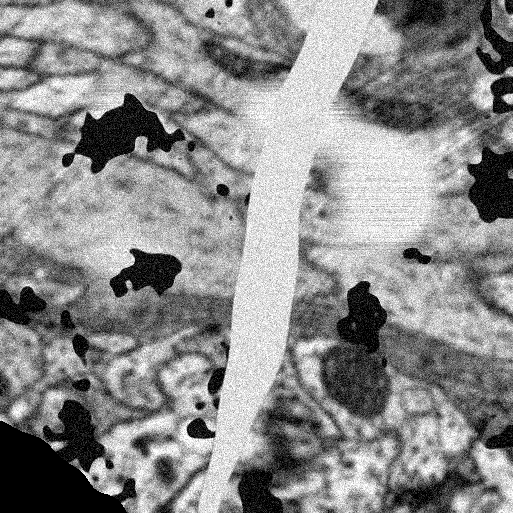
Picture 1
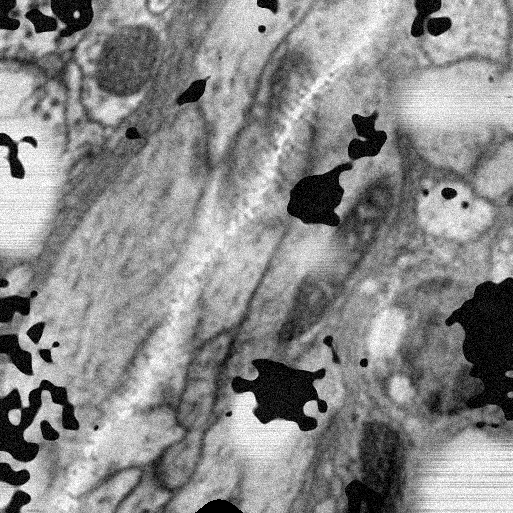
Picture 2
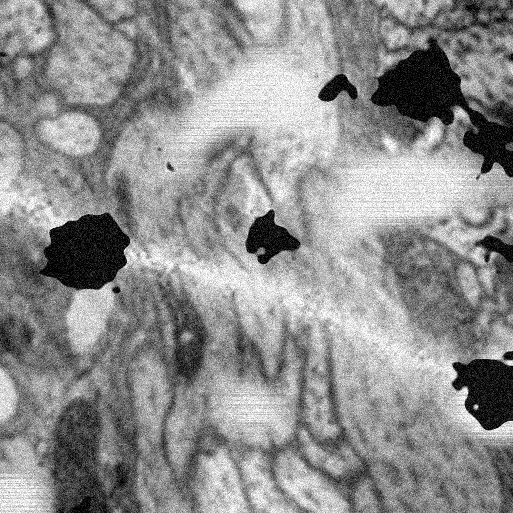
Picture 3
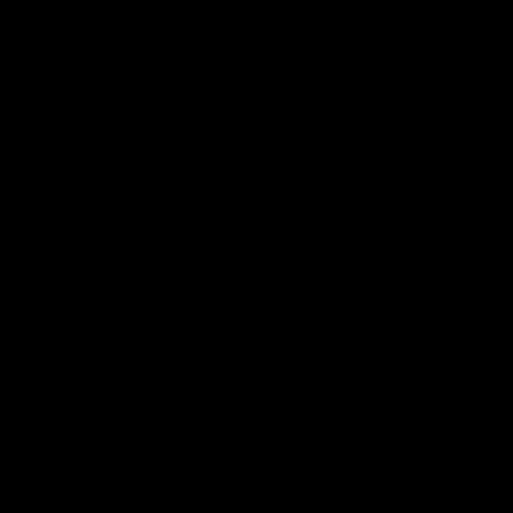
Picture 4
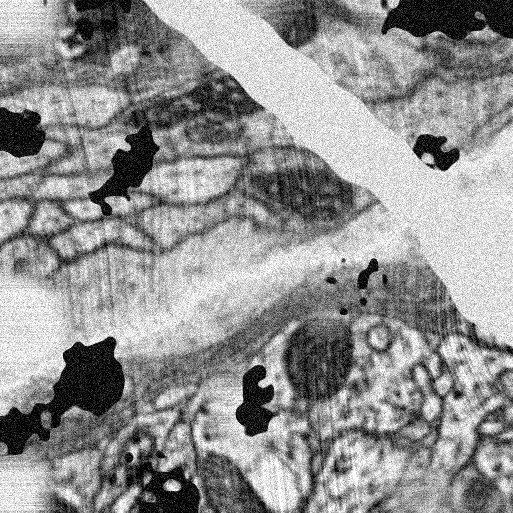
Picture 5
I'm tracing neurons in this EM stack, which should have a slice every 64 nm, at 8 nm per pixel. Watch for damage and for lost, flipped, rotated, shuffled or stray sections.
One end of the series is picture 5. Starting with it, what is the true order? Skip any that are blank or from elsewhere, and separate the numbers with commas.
5, 2, 1, 3

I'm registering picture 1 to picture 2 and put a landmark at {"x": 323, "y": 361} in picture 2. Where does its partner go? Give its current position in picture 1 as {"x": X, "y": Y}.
{"x": 250, "y": 28}

